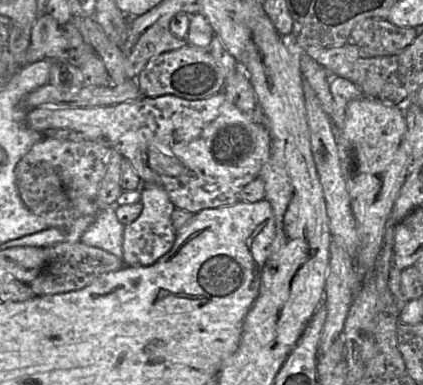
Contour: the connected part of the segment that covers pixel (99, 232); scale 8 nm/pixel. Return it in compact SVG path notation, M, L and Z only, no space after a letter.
M114 206L108 207L98 212L96 219L80 240L86 245L98 247L122 259L124 228L125 225L116 217Z

